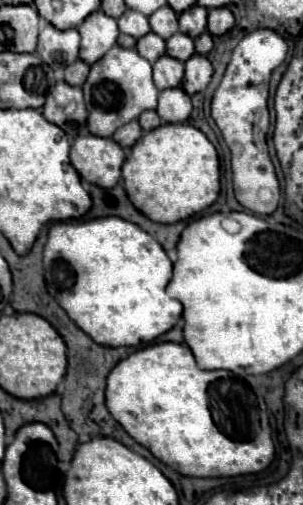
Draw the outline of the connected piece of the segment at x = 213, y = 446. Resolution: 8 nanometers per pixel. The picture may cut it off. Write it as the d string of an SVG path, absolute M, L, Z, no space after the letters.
M161 342L135 350L109 372L105 406L135 442L147 446L157 460L179 474L195 478L239 476L265 470L275 456L267 406L257 390L255 376L235 376L229 370L201 370L185 344Z

